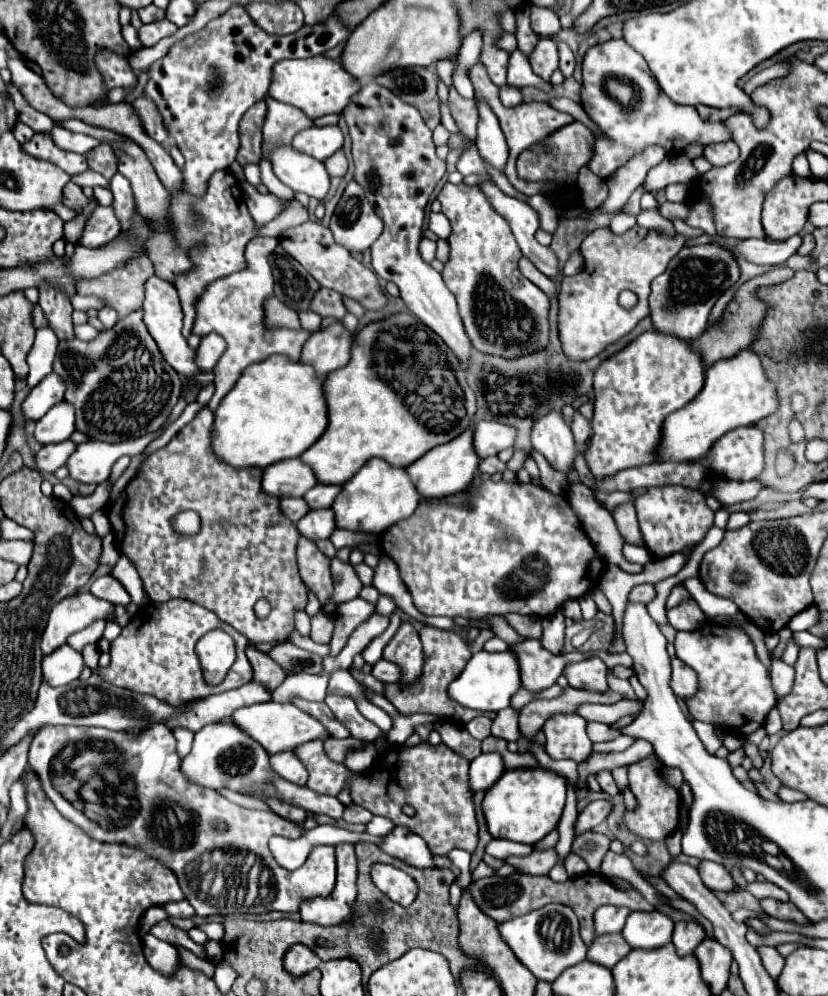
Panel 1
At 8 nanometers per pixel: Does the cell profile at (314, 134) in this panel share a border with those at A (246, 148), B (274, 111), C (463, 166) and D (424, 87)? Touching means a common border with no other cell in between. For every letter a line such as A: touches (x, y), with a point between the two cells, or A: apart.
A: apart
B: touches (300, 131)
C: apart
D: apart

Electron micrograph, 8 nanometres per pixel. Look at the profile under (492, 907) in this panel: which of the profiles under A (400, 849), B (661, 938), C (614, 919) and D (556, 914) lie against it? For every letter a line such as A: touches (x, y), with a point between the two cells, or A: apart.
A: apart
B: touches (642, 911)
C: touches (604, 905)
D: touches (554, 903)

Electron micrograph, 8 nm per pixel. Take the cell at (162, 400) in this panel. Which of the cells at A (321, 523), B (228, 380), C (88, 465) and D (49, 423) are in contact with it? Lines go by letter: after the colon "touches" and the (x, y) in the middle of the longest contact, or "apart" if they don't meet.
A: apart
B: apart
C: touches (105, 440)
D: touches (74, 410)

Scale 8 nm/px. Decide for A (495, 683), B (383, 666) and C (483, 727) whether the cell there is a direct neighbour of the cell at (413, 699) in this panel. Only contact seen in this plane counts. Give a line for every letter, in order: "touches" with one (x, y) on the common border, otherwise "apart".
A: touches (459, 702)
B: touches (391, 682)
C: touches (479, 716)

